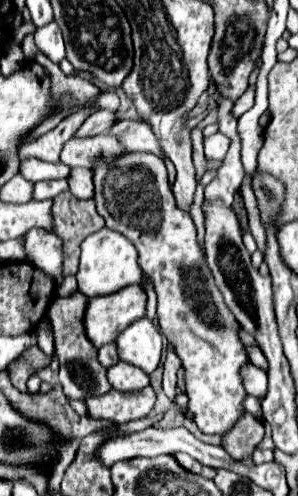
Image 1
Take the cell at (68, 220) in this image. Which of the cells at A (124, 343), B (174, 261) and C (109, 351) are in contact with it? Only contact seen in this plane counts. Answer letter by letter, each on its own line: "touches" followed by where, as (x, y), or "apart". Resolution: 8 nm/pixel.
A: apart
B: touches (98, 213)
C: apart

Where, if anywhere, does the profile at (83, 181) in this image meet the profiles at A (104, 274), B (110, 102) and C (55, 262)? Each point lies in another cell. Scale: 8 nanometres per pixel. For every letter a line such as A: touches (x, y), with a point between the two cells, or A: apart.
A: apart
B: apart
C: apart

